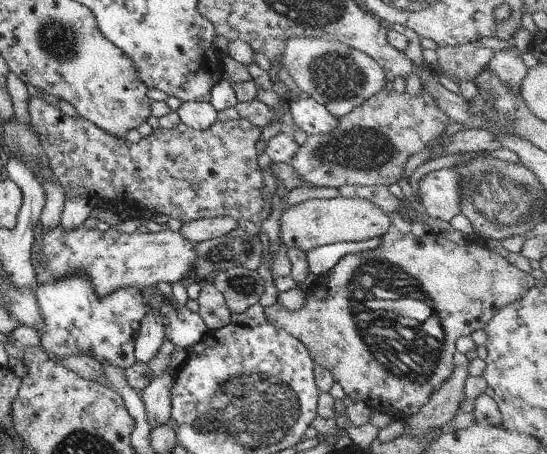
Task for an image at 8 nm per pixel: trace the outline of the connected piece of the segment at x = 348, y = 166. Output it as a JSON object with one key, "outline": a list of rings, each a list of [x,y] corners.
{"outline":[[[424,87],[417,95],[382,88],[362,105],[338,118],[334,131],[306,136],[289,164],[298,173],[300,185],[308,187],[398,184],[407,159],[418,155],[430,141],[440,138],[449,121]]]}

